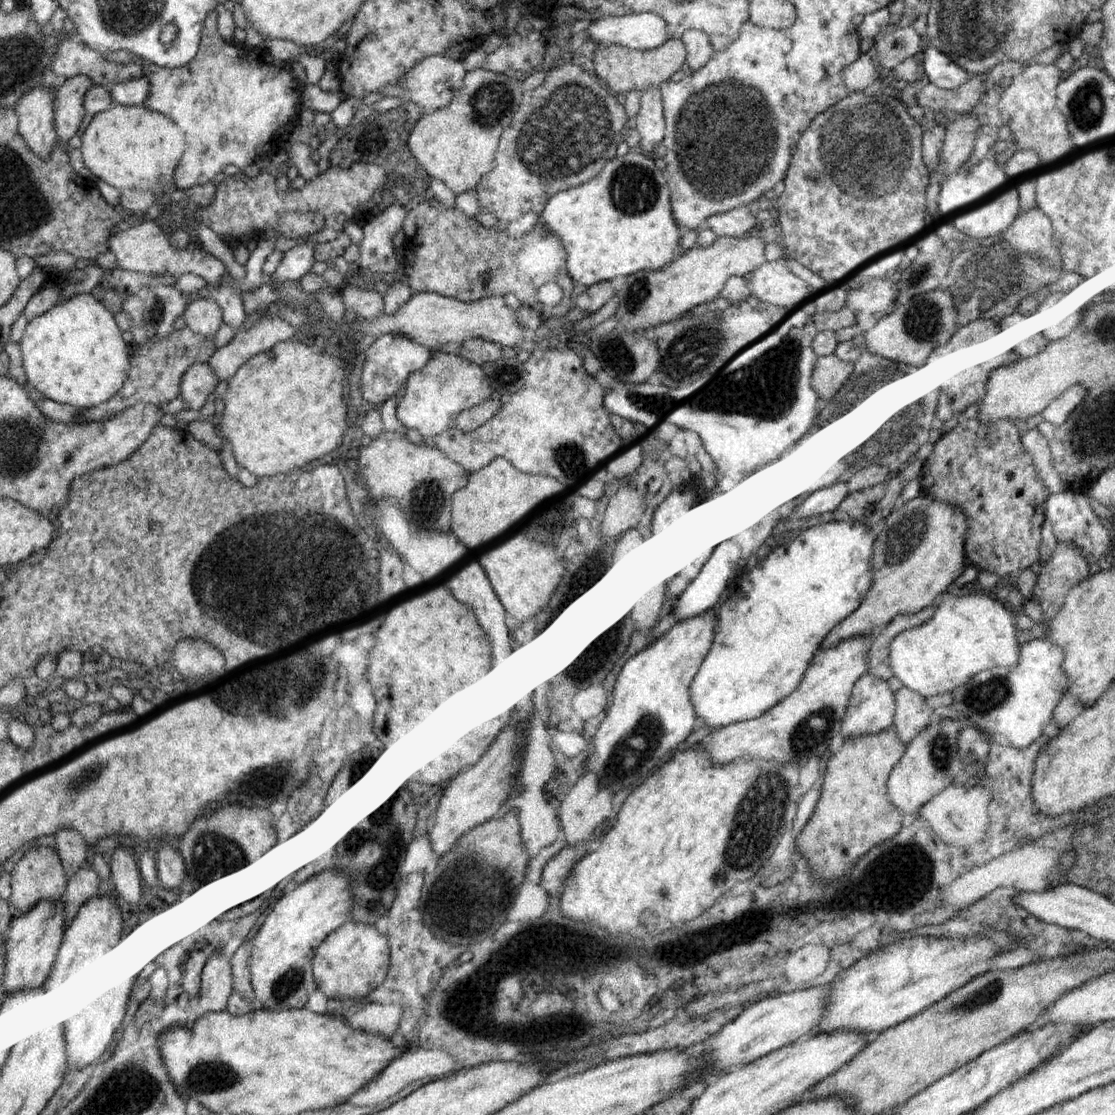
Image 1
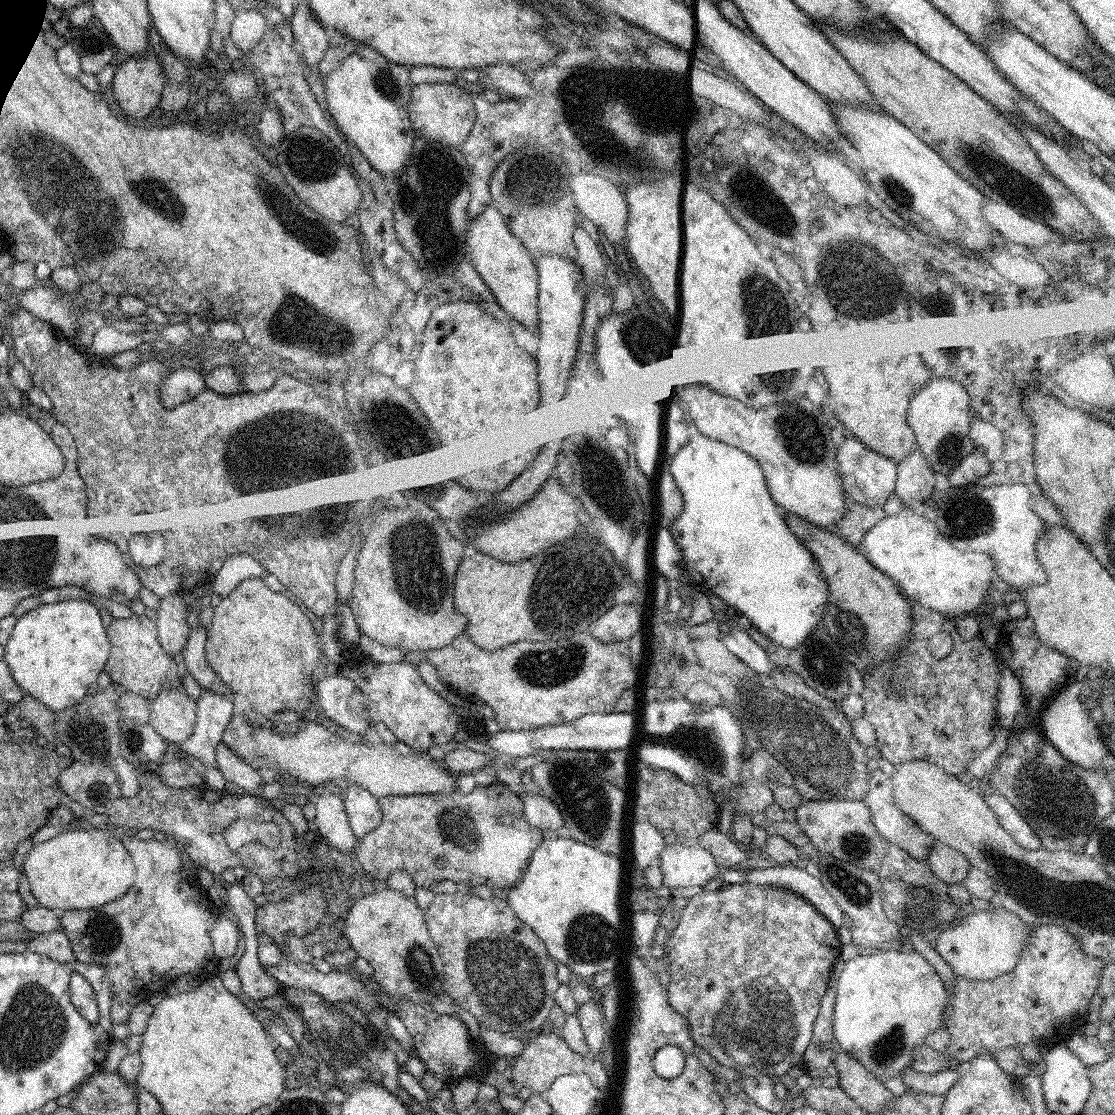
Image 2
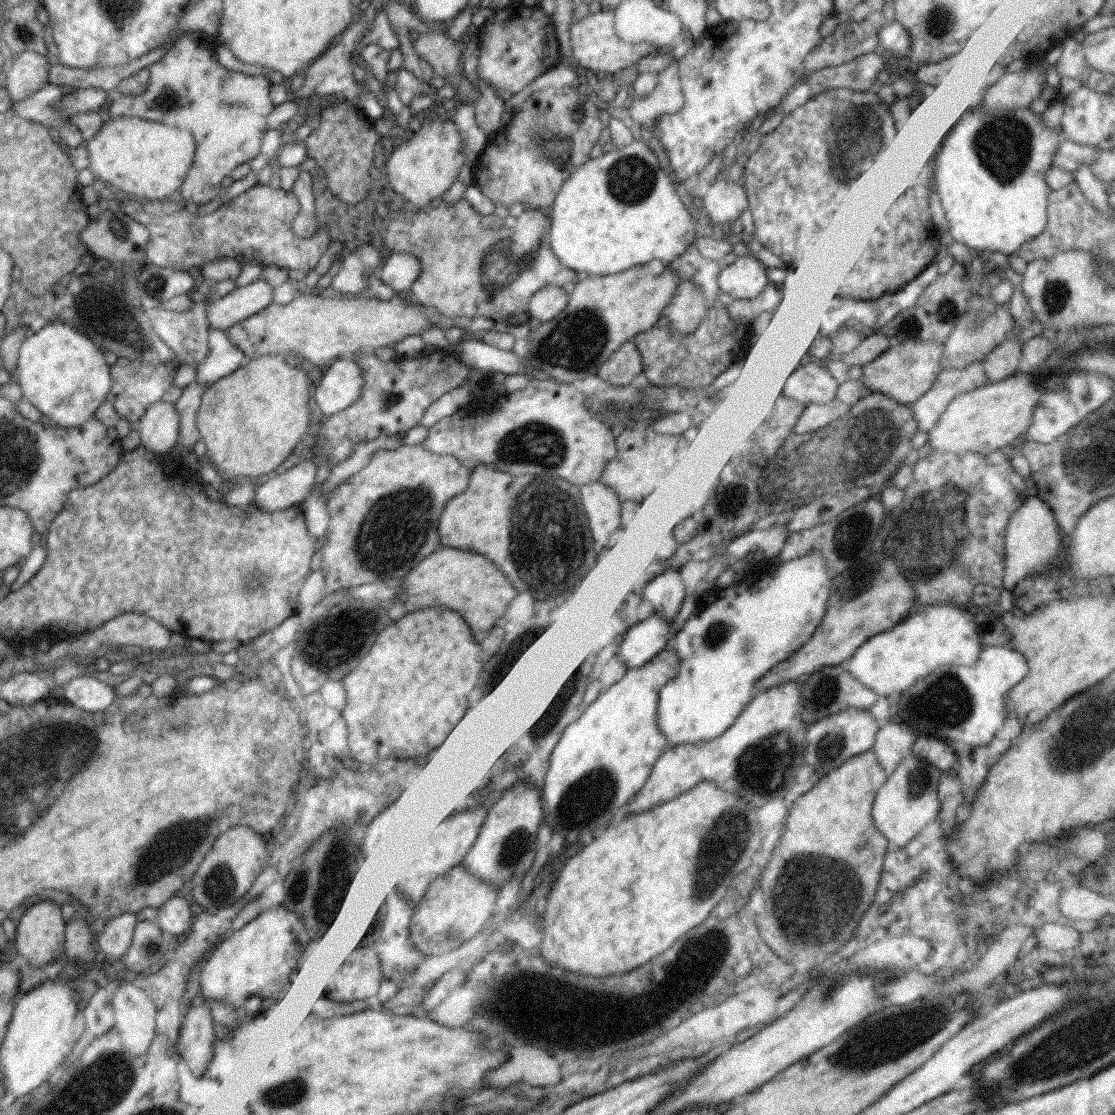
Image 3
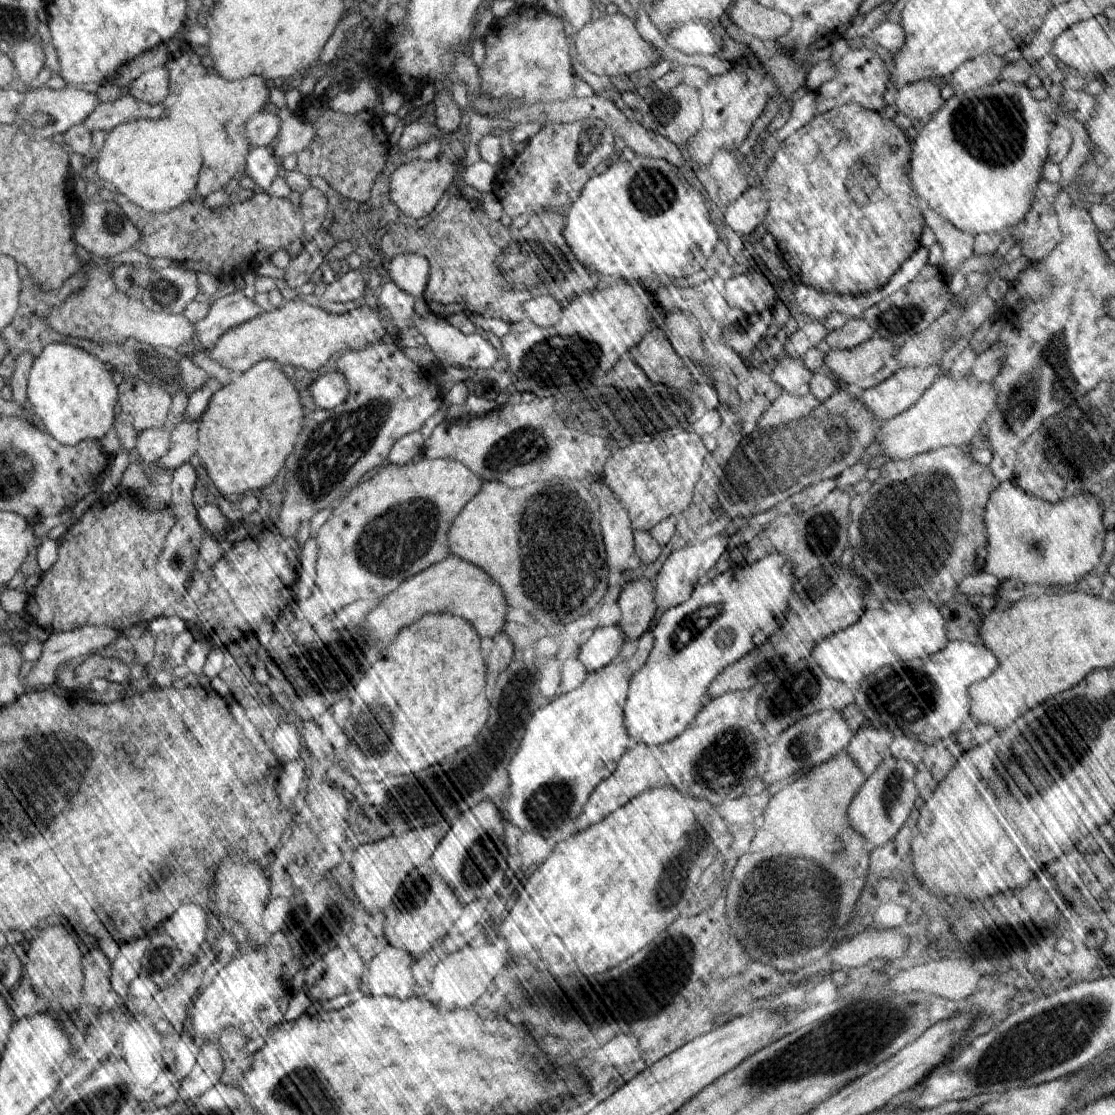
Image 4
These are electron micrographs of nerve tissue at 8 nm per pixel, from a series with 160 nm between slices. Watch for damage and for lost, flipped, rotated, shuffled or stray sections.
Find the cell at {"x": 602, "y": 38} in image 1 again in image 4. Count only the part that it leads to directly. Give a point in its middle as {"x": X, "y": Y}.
{"x": 690, "y": 39}

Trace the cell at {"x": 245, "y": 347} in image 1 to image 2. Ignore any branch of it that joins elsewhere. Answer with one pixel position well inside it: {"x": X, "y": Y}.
{"x": 194, "y": 662}

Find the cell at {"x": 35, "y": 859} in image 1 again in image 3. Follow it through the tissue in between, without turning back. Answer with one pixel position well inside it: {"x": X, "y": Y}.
{"x": 41, "y": 934}

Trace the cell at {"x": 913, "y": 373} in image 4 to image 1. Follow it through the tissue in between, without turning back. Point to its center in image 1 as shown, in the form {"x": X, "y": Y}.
{"x": 965, "y": 381}

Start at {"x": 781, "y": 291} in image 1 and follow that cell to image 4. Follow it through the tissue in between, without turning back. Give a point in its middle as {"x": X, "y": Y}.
{"x": 750, "y": 292}

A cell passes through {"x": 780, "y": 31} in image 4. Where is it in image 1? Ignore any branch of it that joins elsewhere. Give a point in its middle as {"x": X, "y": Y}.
{"x": 769, "y": 9}

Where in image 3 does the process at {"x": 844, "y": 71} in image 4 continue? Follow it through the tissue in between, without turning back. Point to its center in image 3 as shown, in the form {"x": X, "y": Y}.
{"x": 858, "y": 75}

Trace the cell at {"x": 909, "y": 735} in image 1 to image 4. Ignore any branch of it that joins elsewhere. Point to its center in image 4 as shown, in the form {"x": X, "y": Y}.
{"x": 870, "y": 746}

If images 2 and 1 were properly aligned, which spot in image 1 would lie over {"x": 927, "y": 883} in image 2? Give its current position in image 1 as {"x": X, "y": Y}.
{"x": 981, "y": 301}

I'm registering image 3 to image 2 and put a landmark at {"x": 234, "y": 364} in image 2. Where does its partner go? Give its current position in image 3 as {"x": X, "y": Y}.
{"x": 190, "y": 666}

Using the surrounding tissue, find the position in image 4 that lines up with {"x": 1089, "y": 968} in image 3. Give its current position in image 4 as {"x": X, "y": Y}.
{"x": 1078, "y": 960}

